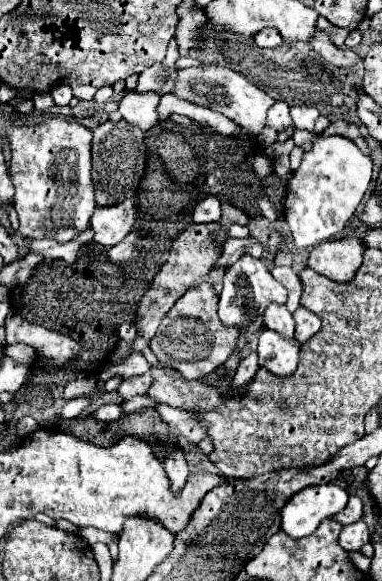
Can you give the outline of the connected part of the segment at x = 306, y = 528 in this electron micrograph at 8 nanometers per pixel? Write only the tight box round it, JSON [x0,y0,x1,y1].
[282,484,348,538]

